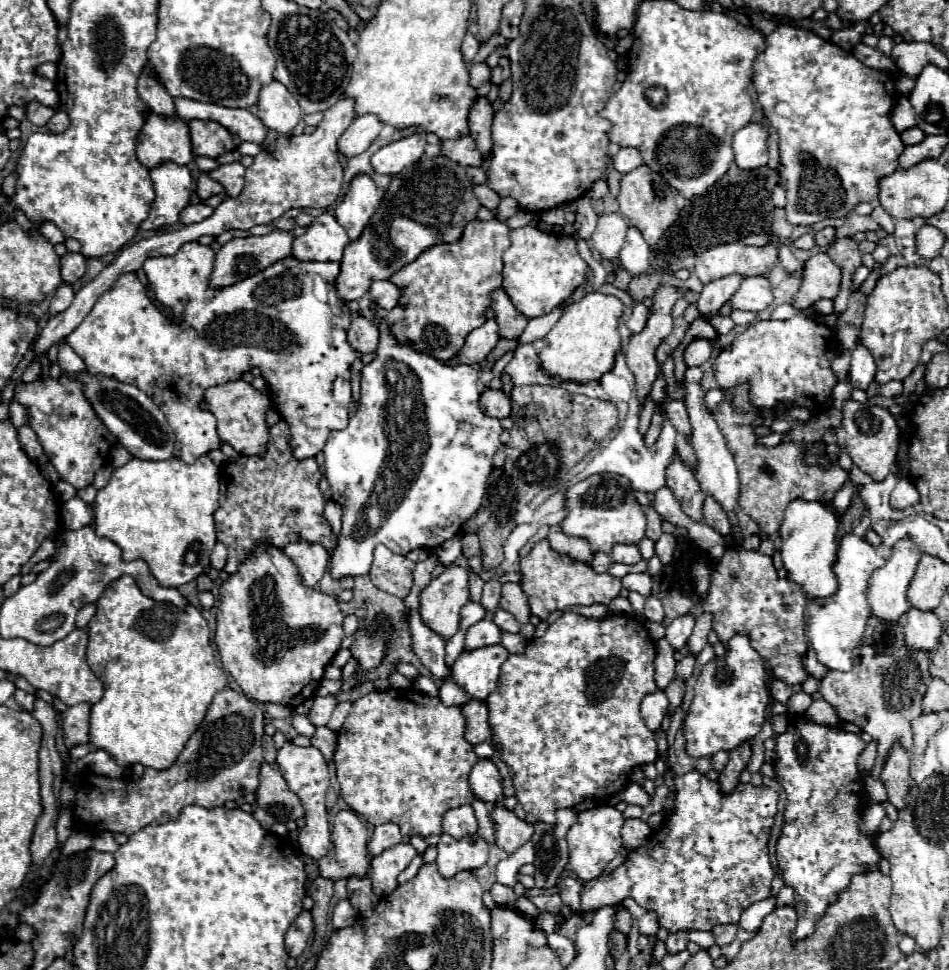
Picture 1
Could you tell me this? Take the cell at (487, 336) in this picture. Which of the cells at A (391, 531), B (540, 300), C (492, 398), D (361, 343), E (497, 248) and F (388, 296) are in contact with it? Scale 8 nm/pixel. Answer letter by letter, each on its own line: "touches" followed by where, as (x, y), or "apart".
A: touches (457, 364)
B: apart
C: apart
D: apart
E: touches (464, 339)
F: apart

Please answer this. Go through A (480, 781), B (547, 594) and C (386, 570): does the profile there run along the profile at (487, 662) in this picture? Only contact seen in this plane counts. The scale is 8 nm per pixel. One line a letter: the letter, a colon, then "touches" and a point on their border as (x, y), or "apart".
A: apart
B: apart
C: apart

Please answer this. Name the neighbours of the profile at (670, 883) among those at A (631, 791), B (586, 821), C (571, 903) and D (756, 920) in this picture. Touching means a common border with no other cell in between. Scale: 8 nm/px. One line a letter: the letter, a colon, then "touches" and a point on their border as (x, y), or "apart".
A: apart
B: touches (593, 879)
C: touches (580, 897)
D: touches (750, 904)

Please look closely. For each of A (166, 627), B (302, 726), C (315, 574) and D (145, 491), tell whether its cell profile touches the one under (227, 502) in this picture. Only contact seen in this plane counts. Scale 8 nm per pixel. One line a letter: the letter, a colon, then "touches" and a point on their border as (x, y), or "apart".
A: apart
B: apart
C: touches (309, 542)
D: touches (218, 505)

